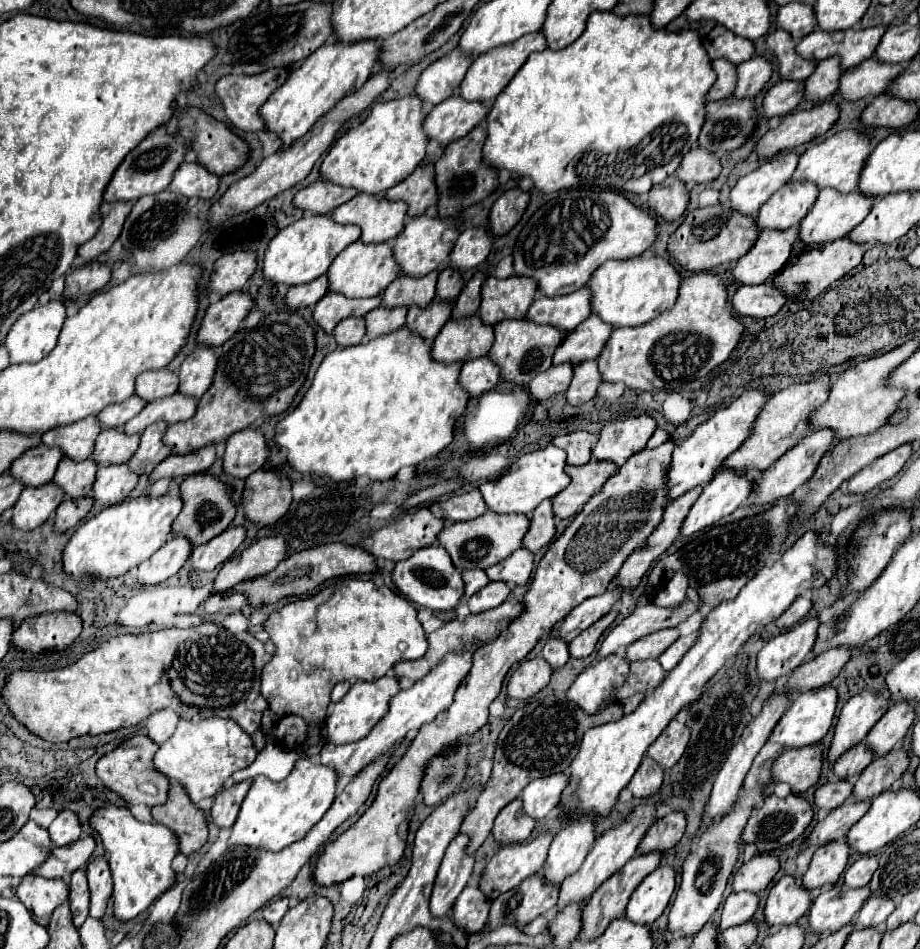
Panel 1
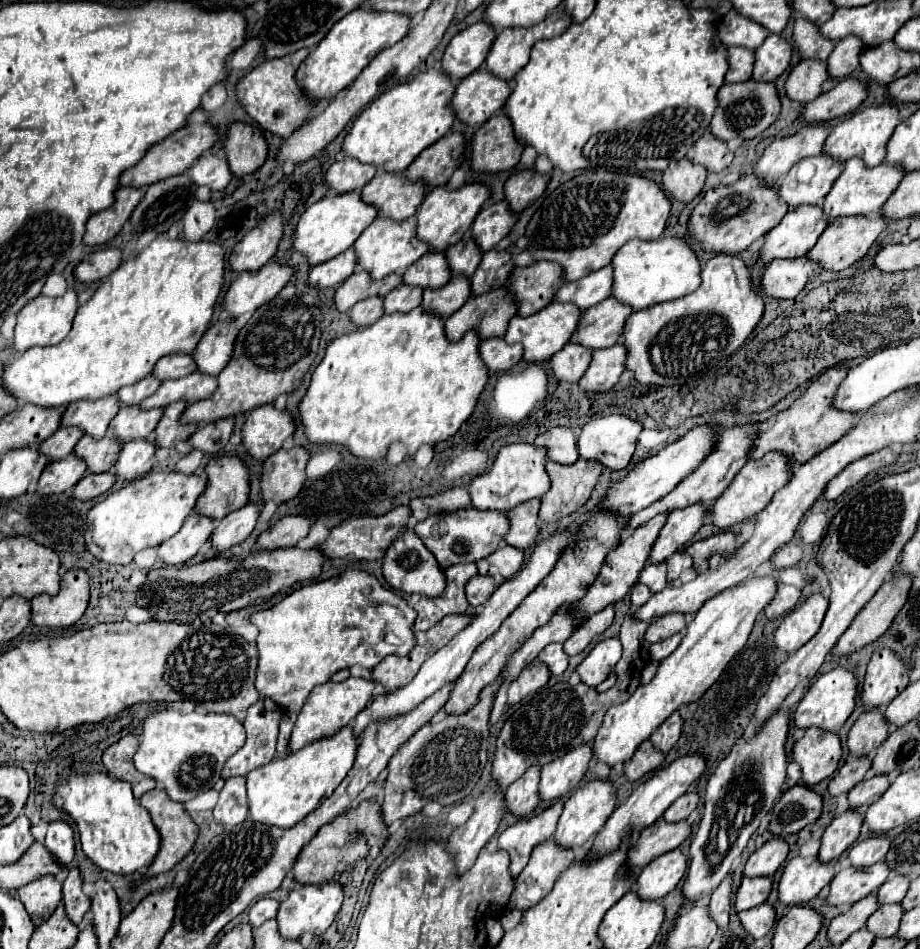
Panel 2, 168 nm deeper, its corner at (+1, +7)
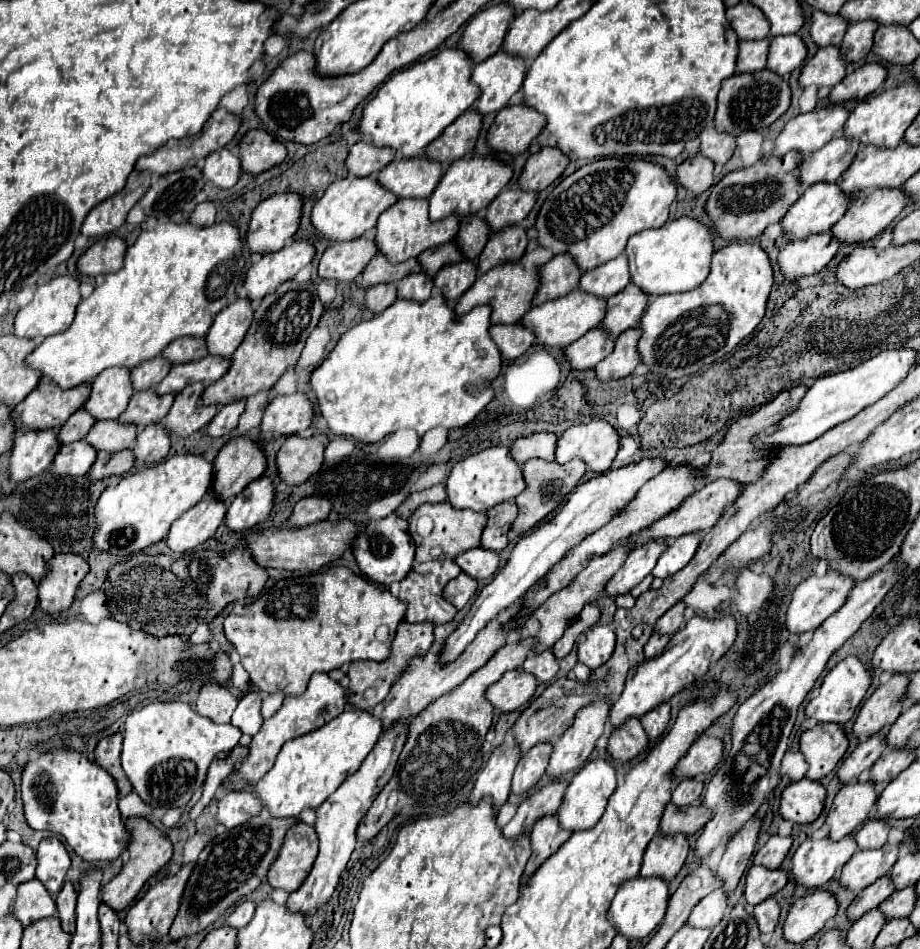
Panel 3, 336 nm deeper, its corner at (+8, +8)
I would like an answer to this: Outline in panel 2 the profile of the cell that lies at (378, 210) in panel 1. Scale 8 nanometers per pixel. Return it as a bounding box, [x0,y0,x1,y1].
[362,172,426,220]

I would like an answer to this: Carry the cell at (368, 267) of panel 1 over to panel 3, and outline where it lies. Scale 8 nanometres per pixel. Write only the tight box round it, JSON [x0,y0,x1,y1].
[375,199,459,263]

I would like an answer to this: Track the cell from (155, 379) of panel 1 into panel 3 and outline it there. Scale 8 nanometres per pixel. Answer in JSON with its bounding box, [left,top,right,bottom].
[163,339,207,365]

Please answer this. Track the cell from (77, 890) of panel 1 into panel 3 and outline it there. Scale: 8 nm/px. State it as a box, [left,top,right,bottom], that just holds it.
[57,881,77,933]

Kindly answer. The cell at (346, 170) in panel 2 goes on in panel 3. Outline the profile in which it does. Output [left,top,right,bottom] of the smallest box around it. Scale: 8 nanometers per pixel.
[345,141,395,177]

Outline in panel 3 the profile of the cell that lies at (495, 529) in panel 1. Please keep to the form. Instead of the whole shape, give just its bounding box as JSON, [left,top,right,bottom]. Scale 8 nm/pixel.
[409,503,487,563]

